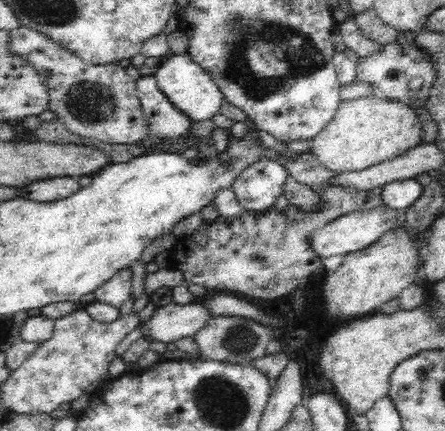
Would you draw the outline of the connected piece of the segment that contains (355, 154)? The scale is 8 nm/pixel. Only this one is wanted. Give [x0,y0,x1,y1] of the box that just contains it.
[311,96,424,174]

